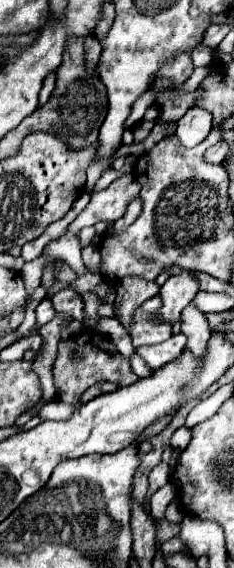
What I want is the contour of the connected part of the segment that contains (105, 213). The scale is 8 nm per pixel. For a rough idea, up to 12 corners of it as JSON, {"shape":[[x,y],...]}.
{"shape":[[122,176],[94,190],[88,206],[68,226],[78,234],[100,220],[114,222],[140,194],[133,177]]}

